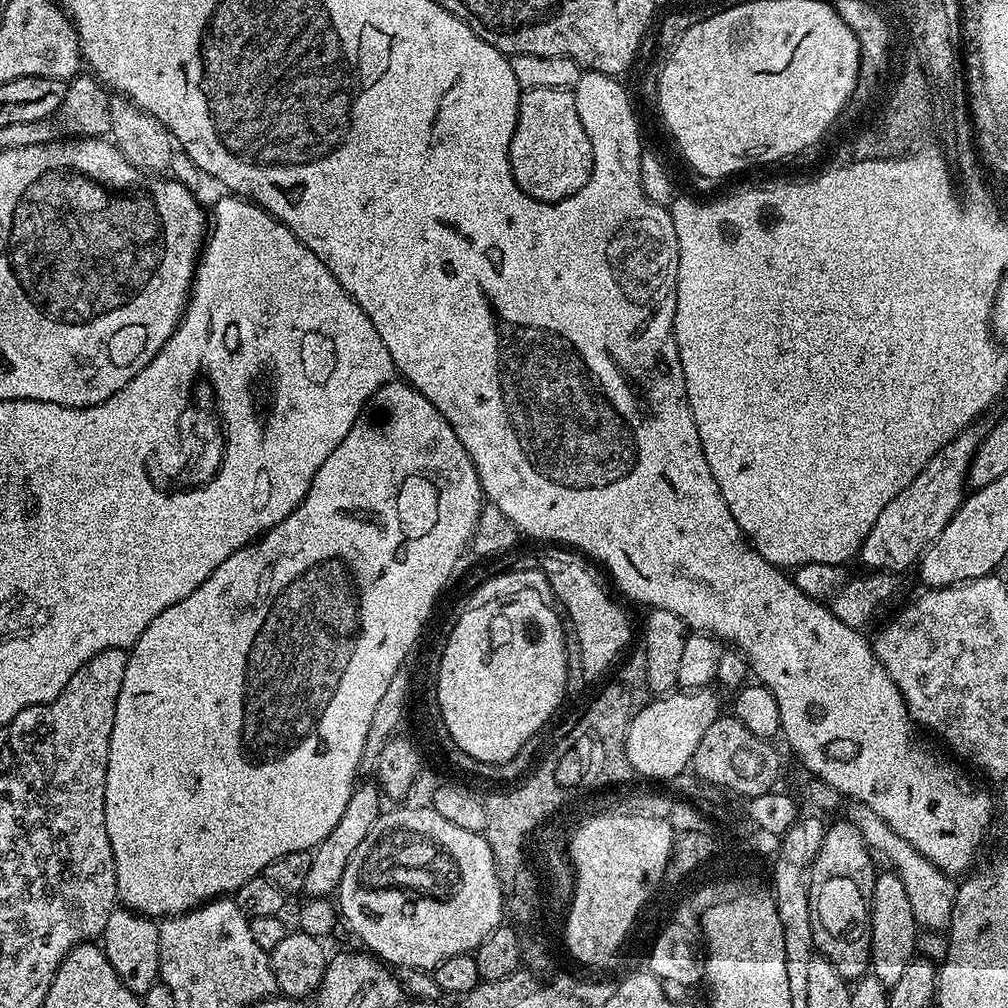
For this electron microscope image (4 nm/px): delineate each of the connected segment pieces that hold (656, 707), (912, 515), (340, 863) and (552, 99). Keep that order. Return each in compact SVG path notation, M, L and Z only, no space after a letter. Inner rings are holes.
M711 687L676 690L649 699L648 704L638 710L634 722L630 722L624 743L626 758L637 777L649 776L652 780L668 782L691 765L694 750L698 750L698 742L702 742L702 734L706 734L722 715L720 700L712 691Z
M975 427L959 432L948 444L943 444L936 451L934 458L926 462L926 466L898 495L886 502L882 514L878 514L878 522L866 534L858 553L858 560L865 564L865 569L873 572L889 572L904 574L908 567L915 565L924 551L932 545L946 530L950 518L959 510L966 499L968 471L972 465L974 454L982 439Z
M361 783L353 788L350 794L350 802L346 802L346 810L342 810L342 818L338 818L338 826L326 834L326 838L320 844L317 844L312 852L312 861L310 862L310 871L306 877L306 886L303 895L308 898L313 897L331 897L340 887L342 870L346 870L346 862L350 862L350 854L358 850L362 838L370 834L370 826L378 822L382 811L382 793L375 783Z
M538 87L520 94L508 161L519 188L528 197L548 204L573 196L589 181L593 172L593 144L582 126L571 89Z

